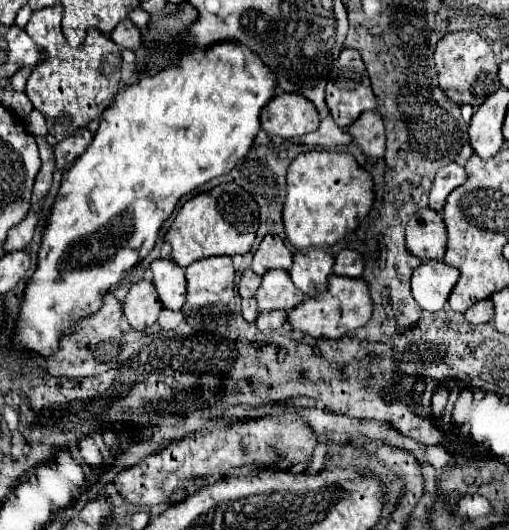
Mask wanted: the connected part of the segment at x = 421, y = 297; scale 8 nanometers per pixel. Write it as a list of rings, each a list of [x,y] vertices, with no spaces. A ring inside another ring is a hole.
[[[426,260],[412,274],[412,296],[424,310],[438,312],[448,302],[458,278],[460,270],[438,260]]]

